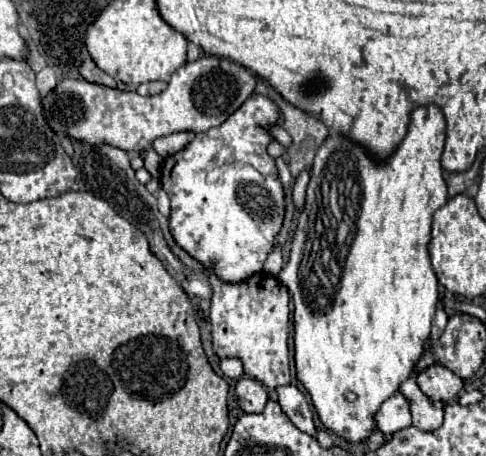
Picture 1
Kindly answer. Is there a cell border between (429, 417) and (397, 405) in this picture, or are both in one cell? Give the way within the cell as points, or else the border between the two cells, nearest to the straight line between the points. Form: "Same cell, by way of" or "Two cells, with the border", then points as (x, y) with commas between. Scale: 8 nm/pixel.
Two cells, with the border (400, 391), (410, 401), (413, 425)

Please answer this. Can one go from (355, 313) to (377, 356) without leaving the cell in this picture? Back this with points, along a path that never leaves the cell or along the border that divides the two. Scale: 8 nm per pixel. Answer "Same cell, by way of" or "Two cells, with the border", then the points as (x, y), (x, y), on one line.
Same cell, by way of (365, 336)

